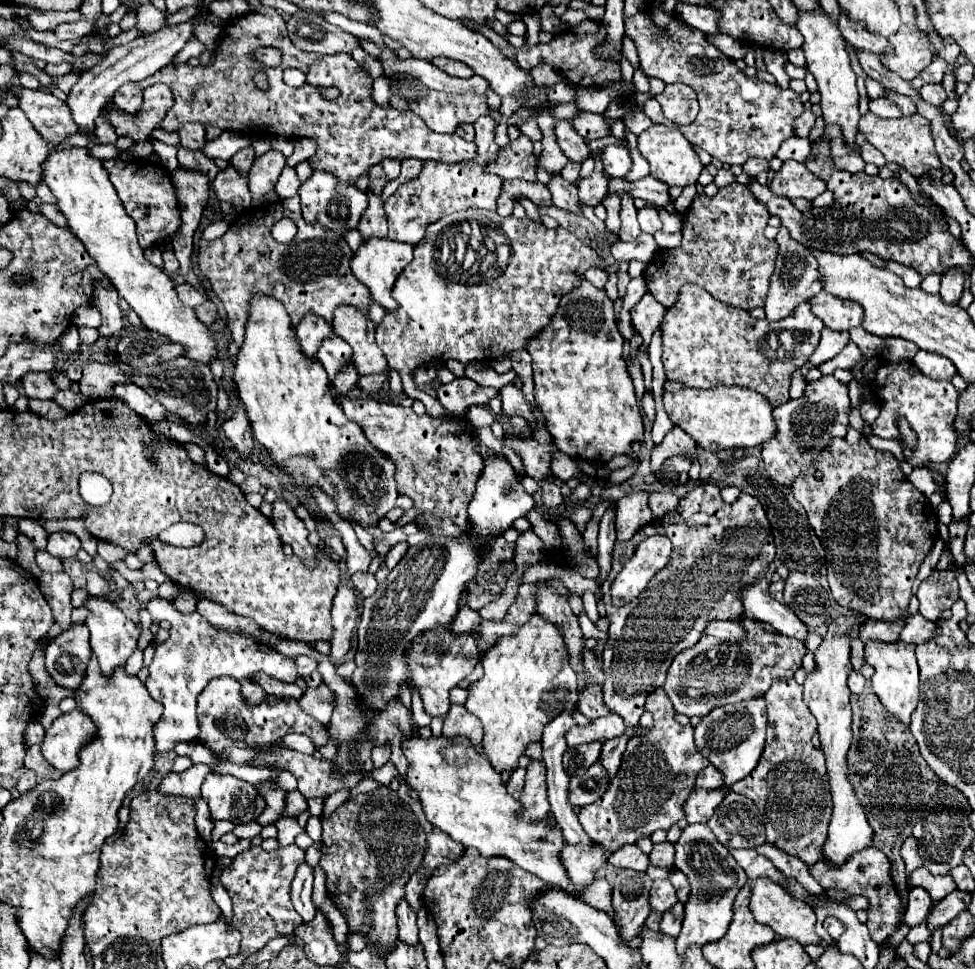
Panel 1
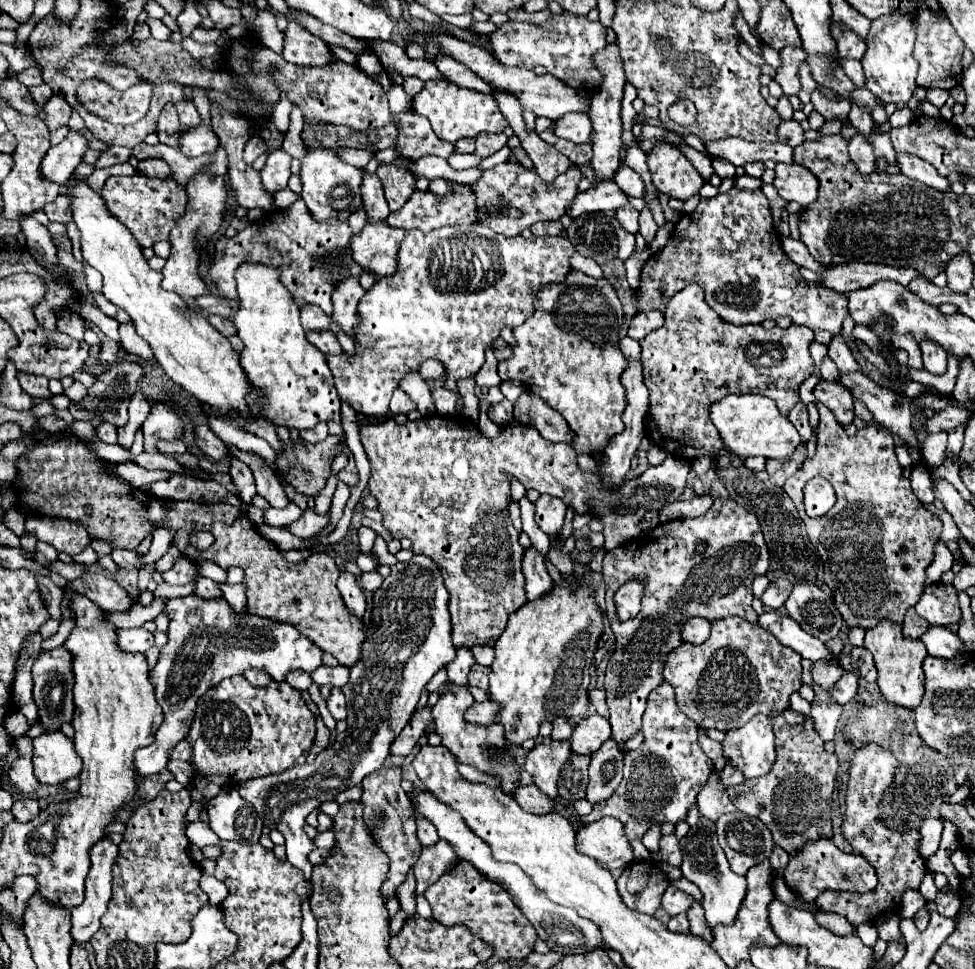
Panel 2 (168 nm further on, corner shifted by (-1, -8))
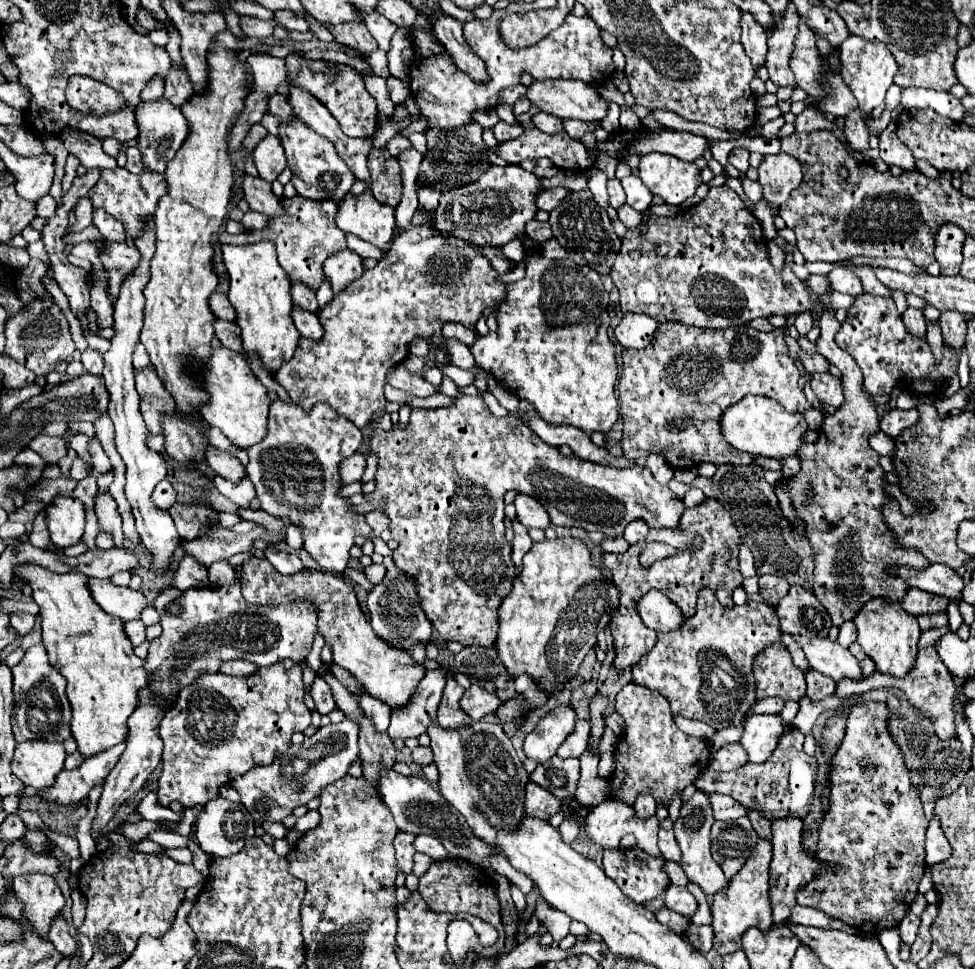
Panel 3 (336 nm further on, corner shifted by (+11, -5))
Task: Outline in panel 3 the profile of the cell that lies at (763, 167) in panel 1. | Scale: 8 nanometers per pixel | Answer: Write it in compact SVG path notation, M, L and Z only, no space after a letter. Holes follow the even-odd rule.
M734 149L728 157L728 163L732 163L736 169L740 169L742 173L748 171L748 149Z

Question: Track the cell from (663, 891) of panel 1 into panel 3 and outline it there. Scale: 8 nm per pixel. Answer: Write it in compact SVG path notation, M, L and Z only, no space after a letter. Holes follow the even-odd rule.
M670 885L666 889L666 907L684 915L684 917L692 917L698 909L698 901L694 899L694 895L686 887Z

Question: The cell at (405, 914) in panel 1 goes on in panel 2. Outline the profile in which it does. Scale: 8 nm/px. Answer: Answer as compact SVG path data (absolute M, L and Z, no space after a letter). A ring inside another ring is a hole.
M410 872L408 878L406 878L406 882L396 890L396 898L398 898L400 908L406 914L406 918L414 918L416 916L416 894L414 894L414 886L416 886L416 880L412 878L412 872Z

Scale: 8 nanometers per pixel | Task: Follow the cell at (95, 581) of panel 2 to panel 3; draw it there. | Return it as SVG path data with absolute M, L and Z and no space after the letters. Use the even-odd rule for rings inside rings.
M90 579L90 591L94 601L110 615L120 617L122 621L140 619L142 609L148 605L146 597L140 591L128 587L118 587L110 579Z

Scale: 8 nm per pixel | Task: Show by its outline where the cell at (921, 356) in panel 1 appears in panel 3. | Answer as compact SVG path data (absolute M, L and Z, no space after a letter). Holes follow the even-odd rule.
M908 307L902 313L902 321L908 327L908 331L912 331L912 335L926 335L926 319L924 319L922 309Z

